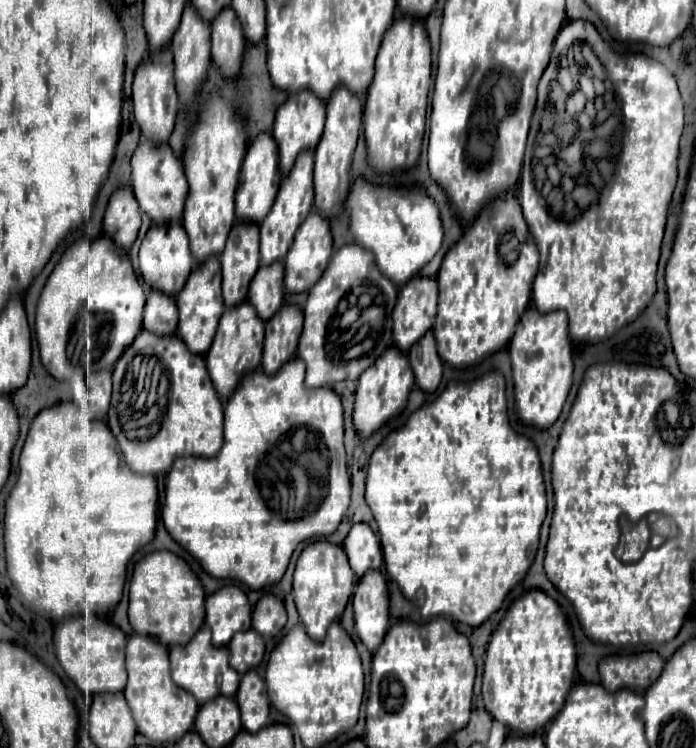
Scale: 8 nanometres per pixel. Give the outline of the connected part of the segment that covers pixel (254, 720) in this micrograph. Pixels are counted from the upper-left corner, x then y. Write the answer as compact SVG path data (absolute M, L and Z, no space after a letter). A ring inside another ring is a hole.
M254 668L242 674L242 680L236 692L236 702L240 704L242 724L248 732L258 732L262 726L266 726L270 702L264 688L264 680L258 676Z

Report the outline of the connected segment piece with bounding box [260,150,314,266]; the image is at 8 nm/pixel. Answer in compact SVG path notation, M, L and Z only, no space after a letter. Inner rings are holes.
M304 150L296 158L296 164L292 166L292 170L282 178L280 192L278 192L278 196L274 200L272 210L260 222L260 264L262 266L272 264L276 260L284 260L298 226L306 220L308 212L312 210L312 204L314 204L314 184L312 184L314 160L312 160L312 156L314 156L312 150Z

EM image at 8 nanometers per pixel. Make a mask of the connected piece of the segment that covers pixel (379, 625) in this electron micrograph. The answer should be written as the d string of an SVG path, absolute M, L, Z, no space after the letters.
M368 570L356 584L354 620L360 640L374 652L390 626L388 582L380 570Z

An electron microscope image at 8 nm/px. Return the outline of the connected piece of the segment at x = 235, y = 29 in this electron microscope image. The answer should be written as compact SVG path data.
M230 6L220 10L220 14L210 22L210 28L212 60L226 76L236 76L244 52L244 34L236 12Z

